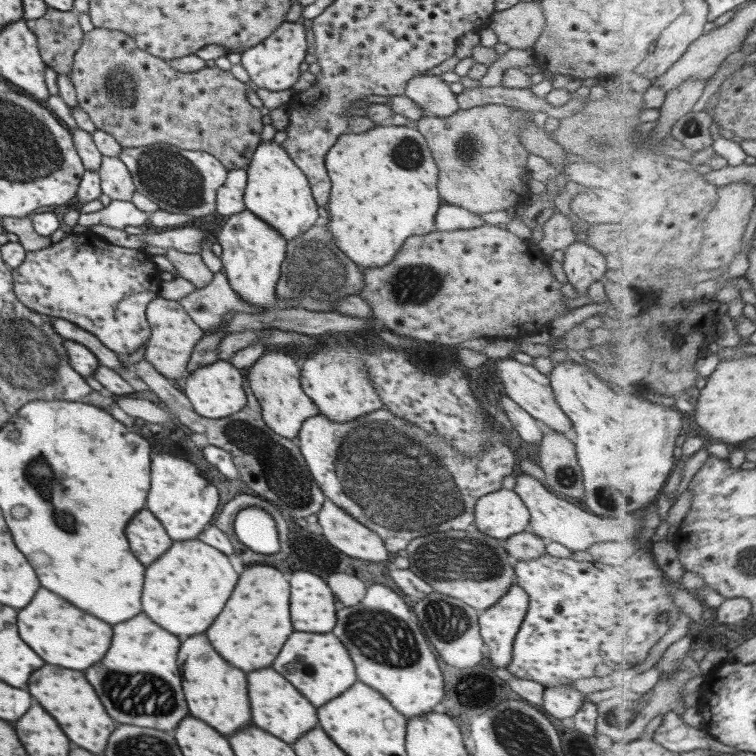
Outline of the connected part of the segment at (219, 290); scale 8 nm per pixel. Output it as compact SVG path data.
M222 271L213 274L211 280L203 286L203 288L191 291L191 293L181 297L177 302L191 317L195 326L199 326L205 334L209 331L217 331L219 326L224 324L221 318L223 318L223 314L227 314L227 312L259 313L267 311L256 309L254 306L247 304L243 299L240 299L237 292L229 286L228 278Z

